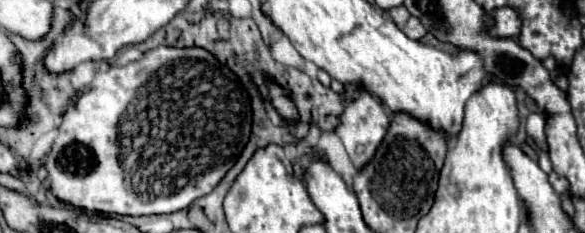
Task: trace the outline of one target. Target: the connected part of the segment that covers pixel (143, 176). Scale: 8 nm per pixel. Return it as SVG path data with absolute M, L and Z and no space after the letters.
M175 47L151 49L139 61L127 63L123 67L111 67L107 75L103 75L103 85L81 93L75 103L67 105L67 111L59 125L59 133L51 143L45 161L49 193L59 201L87 213L153 215L181 211L189 207L195 199L211 193L215 185L223 179L223 175L233 167L235 159L241 155L245 143L249 141L251 117L251 101L241 81L209 51Z

